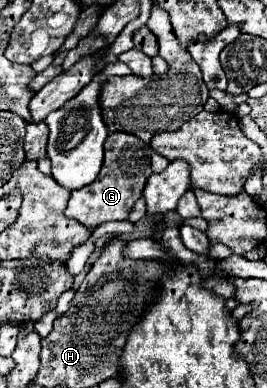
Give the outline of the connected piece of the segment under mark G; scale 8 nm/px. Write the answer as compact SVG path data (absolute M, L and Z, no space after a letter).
M116 132L106 138L104 150L106 150L106 156L104 156L104 166L100 170L100 178L96 178L92 186L84 186L84 190L74 190L64 210L68 218L76 218L88 230L94 230L96 226L110 220L124 220L132 210L134 202L142 196L144 184L150 176L152 150L148 144L140 142L140 138L132 134Z

